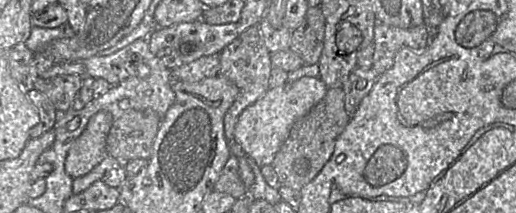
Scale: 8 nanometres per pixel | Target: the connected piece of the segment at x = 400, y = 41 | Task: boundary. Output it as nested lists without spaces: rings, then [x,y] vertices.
[[[378,22],[374,27],[371,69],[376,74],[384,73],[393,66],[400,49],[423,49],[433,41],[435,35],[436,31],[429,30],[425,24],[413,28],[399,28]]]

